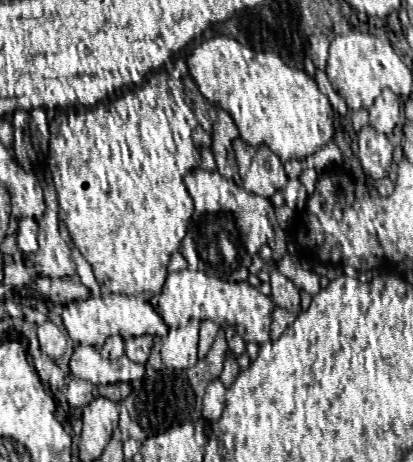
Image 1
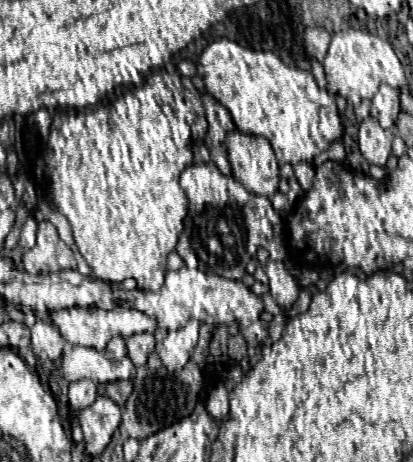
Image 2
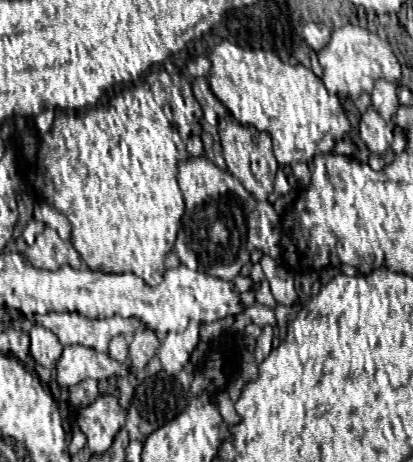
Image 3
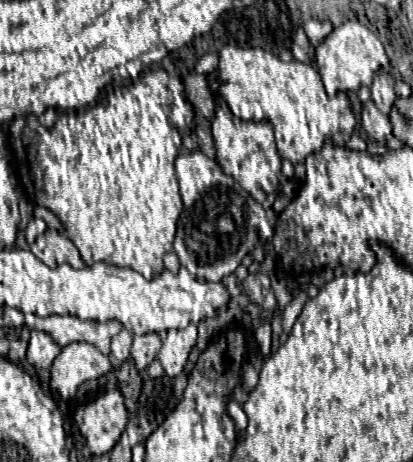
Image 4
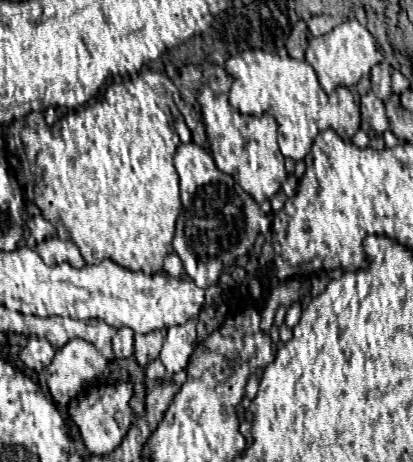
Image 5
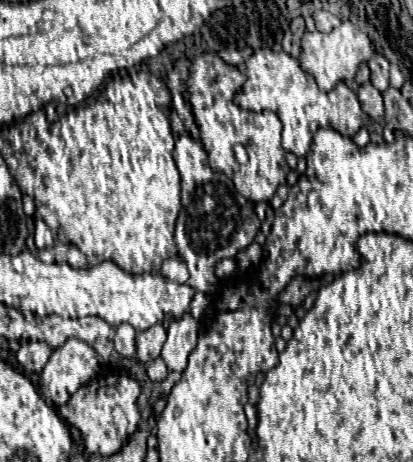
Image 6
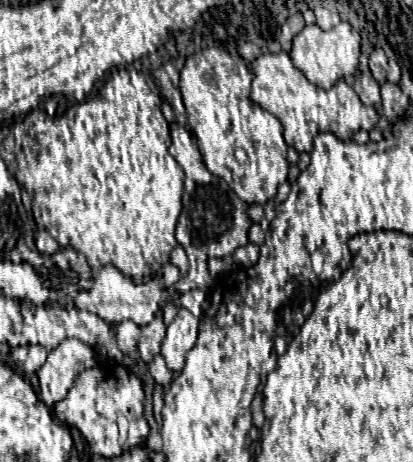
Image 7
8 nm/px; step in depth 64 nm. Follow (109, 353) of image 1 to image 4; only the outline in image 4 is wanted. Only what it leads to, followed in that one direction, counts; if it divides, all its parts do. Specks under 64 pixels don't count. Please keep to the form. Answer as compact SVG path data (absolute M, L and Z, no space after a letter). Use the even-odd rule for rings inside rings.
M122 330L112 338L112 356L118 362L126 362L130 356L130 344L132 344L132 334L128 330Z

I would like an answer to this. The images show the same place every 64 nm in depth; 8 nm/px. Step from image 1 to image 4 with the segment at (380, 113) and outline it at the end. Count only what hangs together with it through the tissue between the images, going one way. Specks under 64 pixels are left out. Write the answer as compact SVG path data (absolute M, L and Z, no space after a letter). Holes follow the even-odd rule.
M380 70L380 74L374 78L372 84L372 100L374 104L380 108L380 112L384 112L384 116L390 114L394 102L396 102L396 94L394 94L394 76L386 70Z

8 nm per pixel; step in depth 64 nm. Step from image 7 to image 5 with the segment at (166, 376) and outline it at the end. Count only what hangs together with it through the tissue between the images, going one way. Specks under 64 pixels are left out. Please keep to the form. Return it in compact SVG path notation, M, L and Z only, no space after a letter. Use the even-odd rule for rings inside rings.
M156 358L156 360L152 360L148 366L146 366L146 376L150 378L150 380L158 380L158 378L162 378L166 374L166 370L164 370L164 364Z

